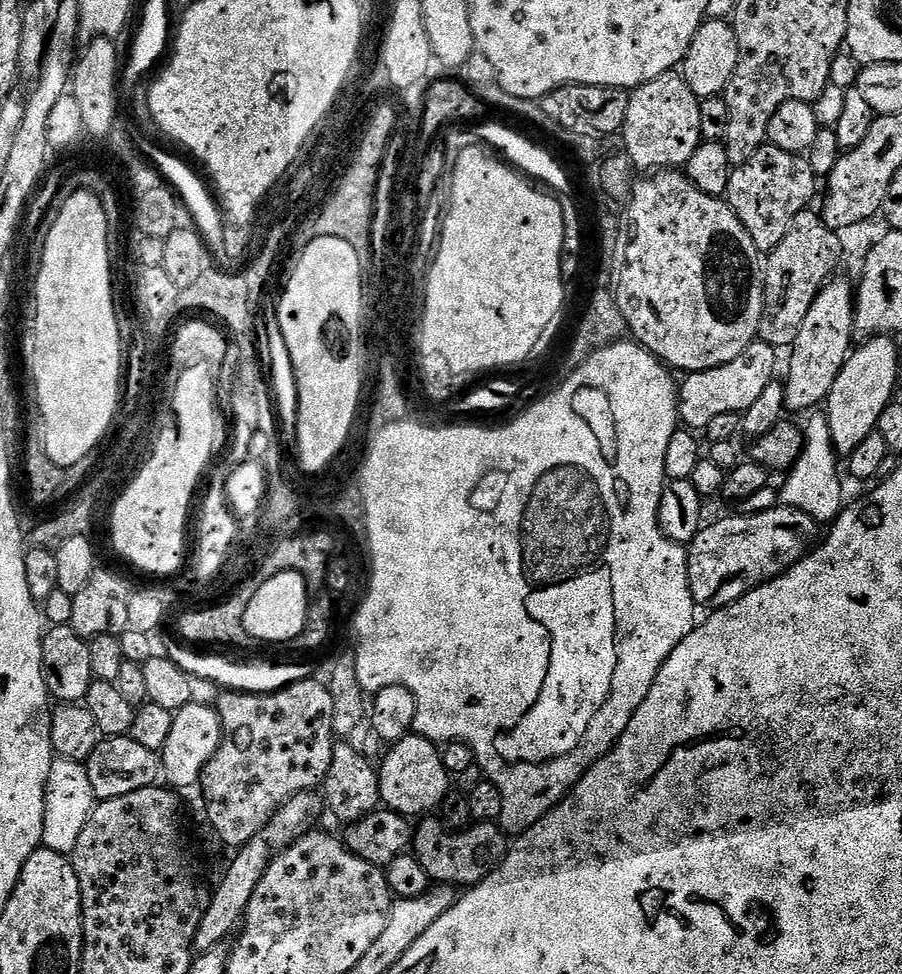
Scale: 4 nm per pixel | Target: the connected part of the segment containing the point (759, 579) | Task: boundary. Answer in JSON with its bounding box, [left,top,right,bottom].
[688,506,818,610]

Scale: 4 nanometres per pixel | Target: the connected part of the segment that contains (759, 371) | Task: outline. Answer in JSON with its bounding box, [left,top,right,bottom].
[679,342,777,430]

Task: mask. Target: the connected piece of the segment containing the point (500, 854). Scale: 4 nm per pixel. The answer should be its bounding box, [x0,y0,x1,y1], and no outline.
[414,818,509,886]

